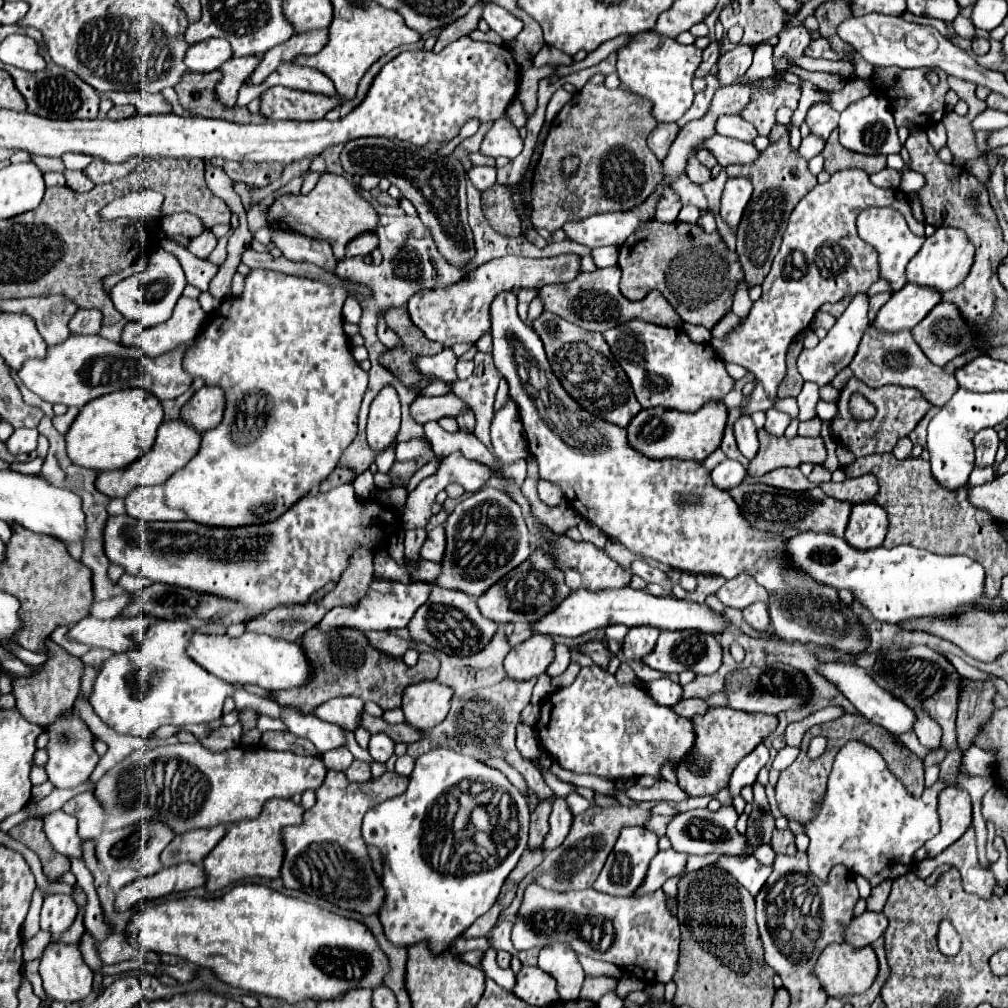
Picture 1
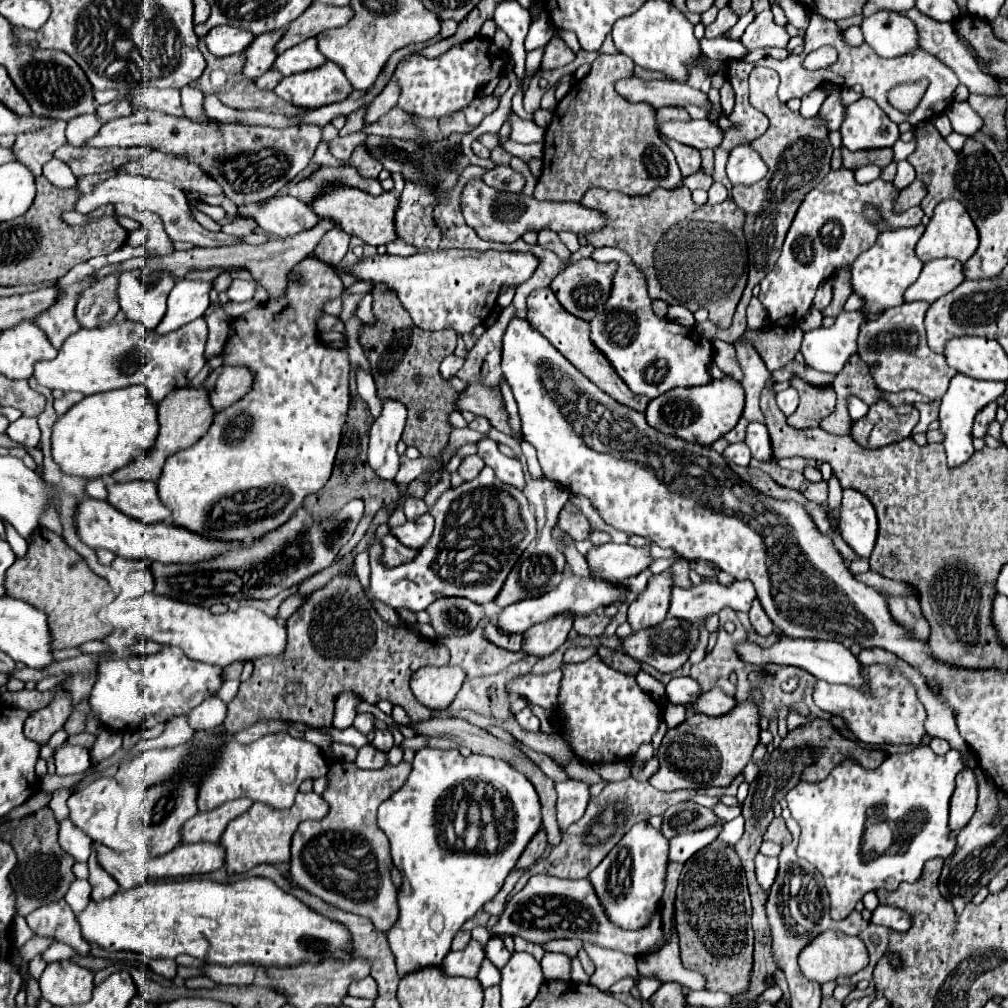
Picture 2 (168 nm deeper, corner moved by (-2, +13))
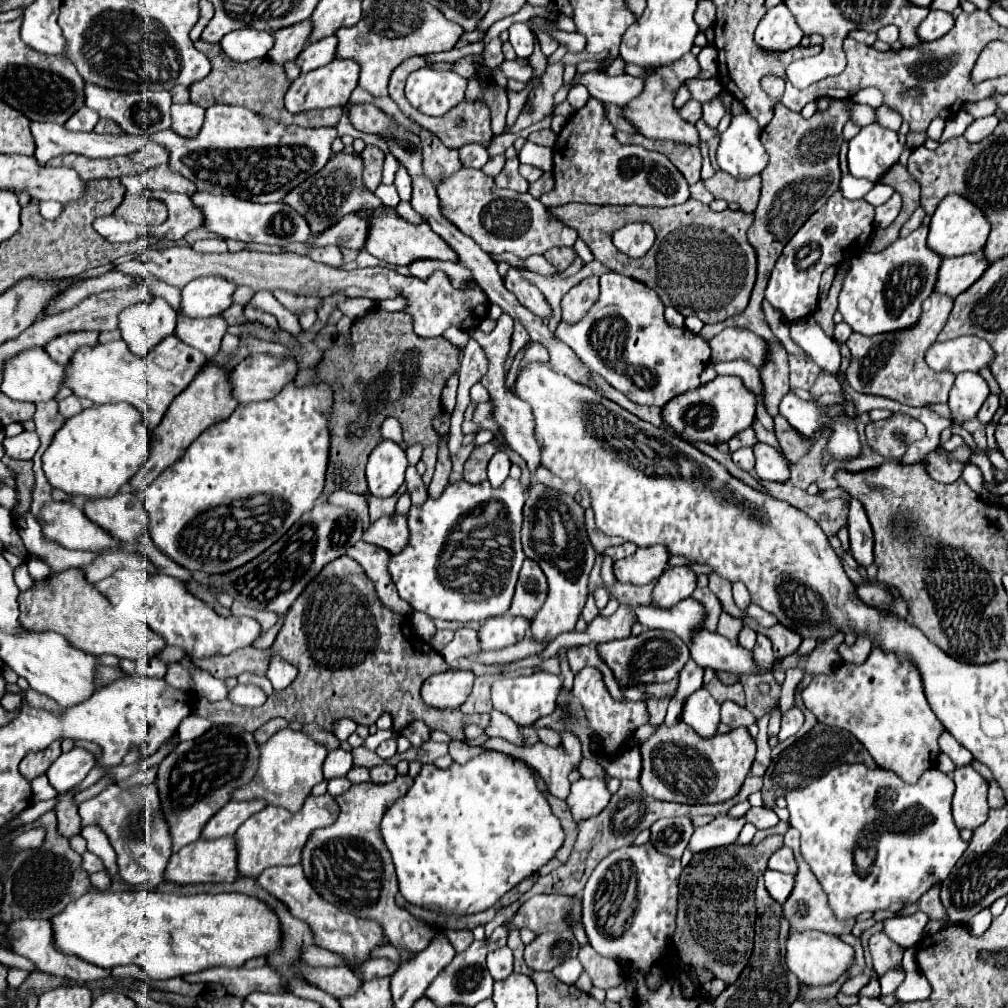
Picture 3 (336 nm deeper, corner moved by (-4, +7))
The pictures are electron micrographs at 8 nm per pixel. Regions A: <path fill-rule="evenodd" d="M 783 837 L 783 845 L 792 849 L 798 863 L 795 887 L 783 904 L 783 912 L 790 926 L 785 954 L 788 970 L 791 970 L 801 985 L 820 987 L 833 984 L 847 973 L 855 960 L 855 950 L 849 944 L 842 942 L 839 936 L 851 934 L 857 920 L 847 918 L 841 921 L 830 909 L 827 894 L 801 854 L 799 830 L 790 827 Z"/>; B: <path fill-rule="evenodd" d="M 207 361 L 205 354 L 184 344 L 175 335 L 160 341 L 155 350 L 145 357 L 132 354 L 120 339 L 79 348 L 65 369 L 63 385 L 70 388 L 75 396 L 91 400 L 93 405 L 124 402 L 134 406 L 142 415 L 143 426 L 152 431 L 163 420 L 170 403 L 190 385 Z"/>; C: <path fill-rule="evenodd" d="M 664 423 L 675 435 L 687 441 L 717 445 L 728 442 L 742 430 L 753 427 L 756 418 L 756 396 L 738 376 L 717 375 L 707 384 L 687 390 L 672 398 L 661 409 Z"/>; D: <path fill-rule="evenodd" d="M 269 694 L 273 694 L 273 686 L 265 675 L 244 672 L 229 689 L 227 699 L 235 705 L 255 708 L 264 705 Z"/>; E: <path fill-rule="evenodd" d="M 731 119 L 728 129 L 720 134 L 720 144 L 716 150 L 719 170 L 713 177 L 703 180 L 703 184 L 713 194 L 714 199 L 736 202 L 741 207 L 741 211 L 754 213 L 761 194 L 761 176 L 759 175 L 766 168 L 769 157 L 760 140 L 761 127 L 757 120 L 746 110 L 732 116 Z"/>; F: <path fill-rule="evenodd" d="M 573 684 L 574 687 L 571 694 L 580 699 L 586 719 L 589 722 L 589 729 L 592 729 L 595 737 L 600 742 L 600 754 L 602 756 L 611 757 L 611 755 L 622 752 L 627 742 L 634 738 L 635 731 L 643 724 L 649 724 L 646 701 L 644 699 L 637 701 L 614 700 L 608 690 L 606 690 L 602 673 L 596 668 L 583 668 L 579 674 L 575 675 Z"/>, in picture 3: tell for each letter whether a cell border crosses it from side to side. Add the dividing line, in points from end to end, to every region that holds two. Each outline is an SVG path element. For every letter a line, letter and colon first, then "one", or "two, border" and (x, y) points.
A: two, border (790, 932), (792, 930), (814, 929), (838, 936)
B: one
C: one
D: two, border (236, 683), (258, 685), (267, 694)
E: two, border (719, 170), (722, 169), (738, 179), (755, 174), (758, 175)
F: one

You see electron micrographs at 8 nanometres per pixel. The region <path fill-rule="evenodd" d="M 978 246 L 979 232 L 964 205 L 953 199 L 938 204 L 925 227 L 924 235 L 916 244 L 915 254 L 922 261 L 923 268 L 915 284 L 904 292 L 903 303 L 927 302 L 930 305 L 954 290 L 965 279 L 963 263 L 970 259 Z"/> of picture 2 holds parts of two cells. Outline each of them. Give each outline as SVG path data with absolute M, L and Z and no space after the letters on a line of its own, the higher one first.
M949 199L936 206L934 215L925 227L924 235L916 244L915 254L922 263L942 258L954 258L960 263L965 263L976 252L978 246L979 232L972 217L960 201Z
M942 258L925 262L915 284L911 285L904 292L903 303L927 302L928 305L933 304L935 300L959 286L964 279L963 263L958 262L954 258Z

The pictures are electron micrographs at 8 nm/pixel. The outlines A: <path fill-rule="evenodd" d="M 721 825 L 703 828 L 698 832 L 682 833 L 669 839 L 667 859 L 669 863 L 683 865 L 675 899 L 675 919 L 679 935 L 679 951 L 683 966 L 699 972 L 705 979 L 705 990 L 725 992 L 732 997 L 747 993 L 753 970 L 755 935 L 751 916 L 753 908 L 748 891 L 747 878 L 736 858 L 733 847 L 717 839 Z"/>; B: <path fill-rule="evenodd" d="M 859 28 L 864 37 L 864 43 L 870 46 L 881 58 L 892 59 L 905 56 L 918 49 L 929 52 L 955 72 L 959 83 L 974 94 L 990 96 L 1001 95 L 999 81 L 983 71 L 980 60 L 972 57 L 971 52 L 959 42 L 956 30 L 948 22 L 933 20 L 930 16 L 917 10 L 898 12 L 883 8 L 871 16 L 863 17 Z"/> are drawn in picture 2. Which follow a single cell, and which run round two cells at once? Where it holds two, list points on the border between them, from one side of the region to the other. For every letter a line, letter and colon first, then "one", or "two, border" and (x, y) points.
A: two, border (716, 839), (696, 851), (683, 865)
B: two, border (902, 13), (907, 15), (916, 26), (920, 48)

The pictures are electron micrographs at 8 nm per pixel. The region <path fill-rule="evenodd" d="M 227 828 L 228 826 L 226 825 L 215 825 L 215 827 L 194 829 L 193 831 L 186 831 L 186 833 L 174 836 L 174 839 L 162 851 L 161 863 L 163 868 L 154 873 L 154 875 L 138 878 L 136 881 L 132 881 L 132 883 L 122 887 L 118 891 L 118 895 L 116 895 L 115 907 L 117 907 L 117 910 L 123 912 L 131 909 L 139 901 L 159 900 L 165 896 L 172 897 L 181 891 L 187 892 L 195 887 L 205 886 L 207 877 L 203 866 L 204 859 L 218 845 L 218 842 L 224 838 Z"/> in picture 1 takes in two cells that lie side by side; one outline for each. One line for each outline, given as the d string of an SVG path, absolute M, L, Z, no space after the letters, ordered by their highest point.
M215 825L215 827L194 829L174 836L162 851L163 868L185 862L203 865L206 856L224 838L227 828L226 825Z
M185 862L165 867L154 875L138 878L122 887L116 895L115 907L123 912L131 909L139 901L149 902L165 896L172 897L181 891L187 892L195 887L205 886L206 881L203 865Z

